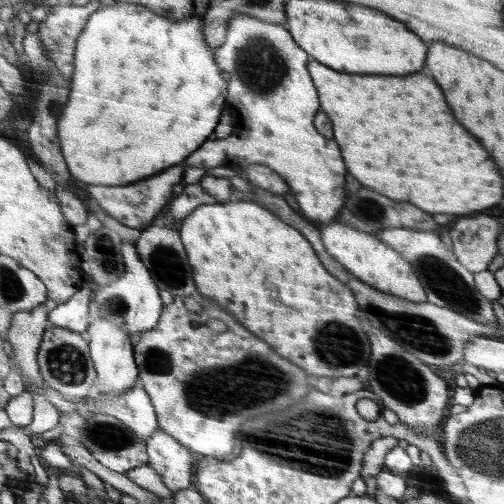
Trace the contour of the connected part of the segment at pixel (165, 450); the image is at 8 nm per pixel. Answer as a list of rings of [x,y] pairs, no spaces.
[[[159,427],[159,431],[148,440],[150,464],[164,476],[174,494],[195,486],[198,462],[194,451],[184,446],[177,438]]]

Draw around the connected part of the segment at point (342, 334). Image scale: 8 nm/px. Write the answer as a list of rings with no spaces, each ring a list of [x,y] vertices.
[[[244,198],[237,203],[216,203],[205,204],[195,210],[180,228],[183,235],[183,241],[187,247],[187,251],[191,257],[192,266],[196,266],[196,282],[200,286],[200,292],[206,298],[212,298],[214,302],[220,302],[220,306],[224,306],[224,310],[232,310],[232,314],[236,314],[236,318],[240,318],[240,322],[244,322],[244,326],[248,326],[248,330],[252,330],[252,334],[260,334],[260,338],[268,338],[268,342],[272,342],[272,346],[276,346],[276,350],[280,350],[280,354],[284,354],[284,358],[292,358],[292,362],[296,362],[296,366],[304,366],[304,371],[308,370],[308,374],[312,376],[320,376],[320,378],[350,378],[357,376],[358,372],[354,370],[354,366],[364,366],[370,358],[370,339],[367,335],[363,324],[358,319],[358,304],[353,290],[350,290],[343,282],[332,278],[324,266],[320,264],[320,260],[316,258],[316,252],[312,250],[312,246],[308,244],[308,240],[294,230],[292,226],[280,222],[276,216],[272,216],[266,208],[262,208],[259,203],[251,199]]]

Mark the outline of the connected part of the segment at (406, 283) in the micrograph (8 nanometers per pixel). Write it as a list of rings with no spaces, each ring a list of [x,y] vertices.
[[[332,224],[322,230],[322,242],[330,256],[334,256],[346,270],[368,286],[405,298],[410,302],[427,301],[426,293],[407,259],[378,236],[364,232],[364,228],[348,228],[342,224]]]

